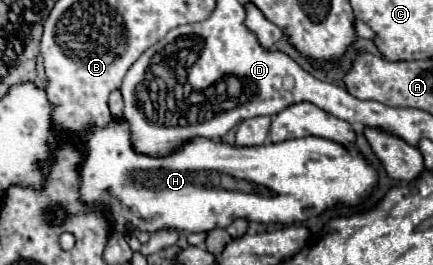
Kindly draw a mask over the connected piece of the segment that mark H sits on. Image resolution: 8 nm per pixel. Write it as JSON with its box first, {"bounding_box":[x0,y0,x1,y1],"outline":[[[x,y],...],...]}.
{"bounding_box":[79,120,379,232],"outline":[[[113,120],[107,128],[93,128],[87,134],[85,156],[87,158],[79,168],[83,202],[101,202],[109,194],[113,194],[123,202],[123,206],[133,208],[133,212],[137,212],[145,220],[159,214],[161,226],[169,227],[161,230],[209,232],[213,228],[227,228],[237,218],[265,224],[305,222],[307,218],[319,216],[333,206],[359,206],[379,184],[377,170],[365,160],[361,152],[353,152],[339,142],[317,136],[305,136],[251,148],[229,146],[225,142],[213,142],[207,138],[195,138],[167,158],[151,158],[145,154],[137,154],[131,148],[127,122]]]}

